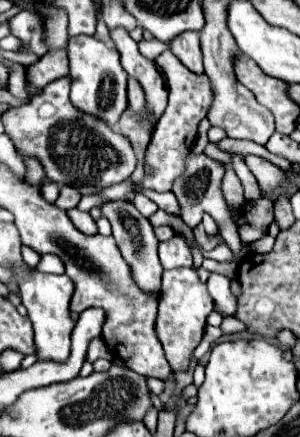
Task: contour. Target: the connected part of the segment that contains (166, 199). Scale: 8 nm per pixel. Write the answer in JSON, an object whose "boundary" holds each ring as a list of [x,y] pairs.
{"boundary":[[[133,183],[134,192],[142,192],[145,196],[154,201],[159,209],[164,210],[168,214],[179,215],[180,206],[172,192],[158,193],[153,190],[141,190],[136,183]]]}

